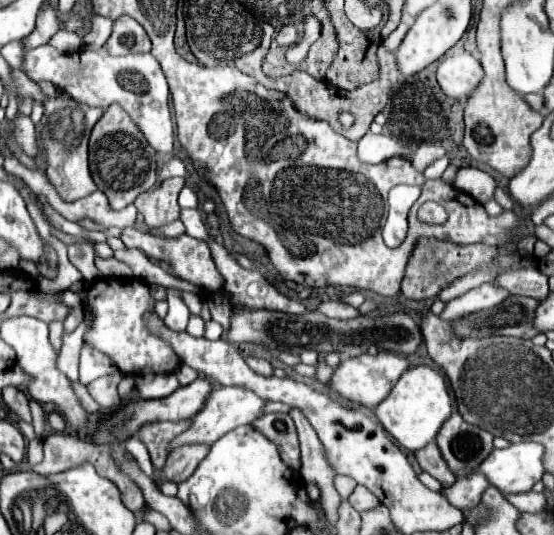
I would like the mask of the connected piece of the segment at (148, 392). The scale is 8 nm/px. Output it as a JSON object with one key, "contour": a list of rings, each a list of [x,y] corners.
{"contour":[[[173,373],[167,375],[135,375],[135,389],[139,399],[161,399],[179,389],[179,381]]]}

